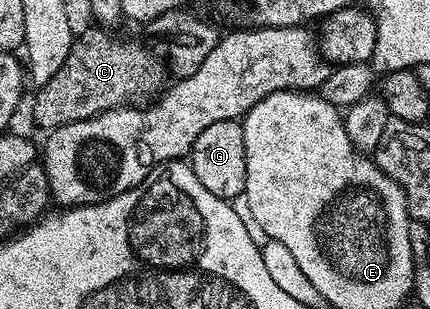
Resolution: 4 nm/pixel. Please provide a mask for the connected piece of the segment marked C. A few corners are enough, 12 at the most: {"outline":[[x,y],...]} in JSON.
{"outline":[[104,26],[35,89],[47,130],[165,91],[166,64]]}

